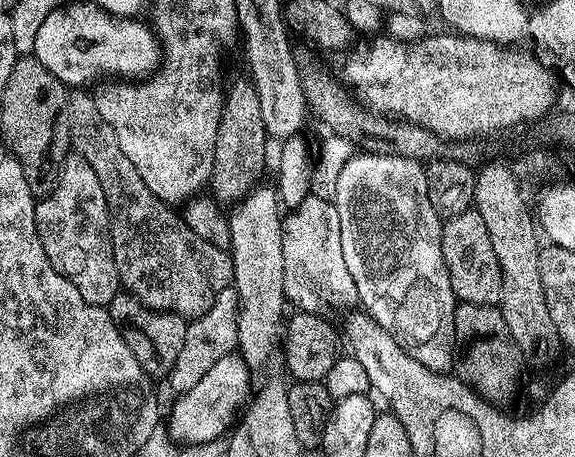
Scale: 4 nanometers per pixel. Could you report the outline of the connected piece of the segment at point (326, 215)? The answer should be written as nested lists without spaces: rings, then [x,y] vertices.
[[[301,205],[290,210],[284,218],[282,243],[289,247],[290,261],[283,263],[282,277],[284,298],[290,304],[295,303],[298,310],[318,312],[323,303],[334,299],[351,304],[358,300],[341,252],[340,223],[335,223],[335,231],[331,231],[331,211],[303,211]]]

